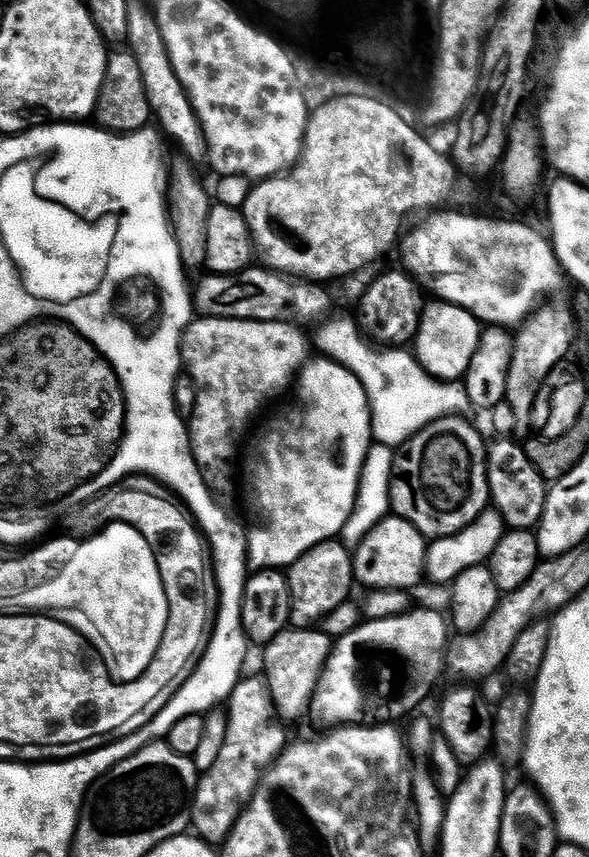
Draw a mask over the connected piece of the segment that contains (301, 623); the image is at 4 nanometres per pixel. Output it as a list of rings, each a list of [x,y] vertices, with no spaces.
[[[339,541],[322,542],[289,567],[287,577],[291,594],[289,621],[295,629],[307,629],[345,602],[356,580],[354,560],[349,549]]]

